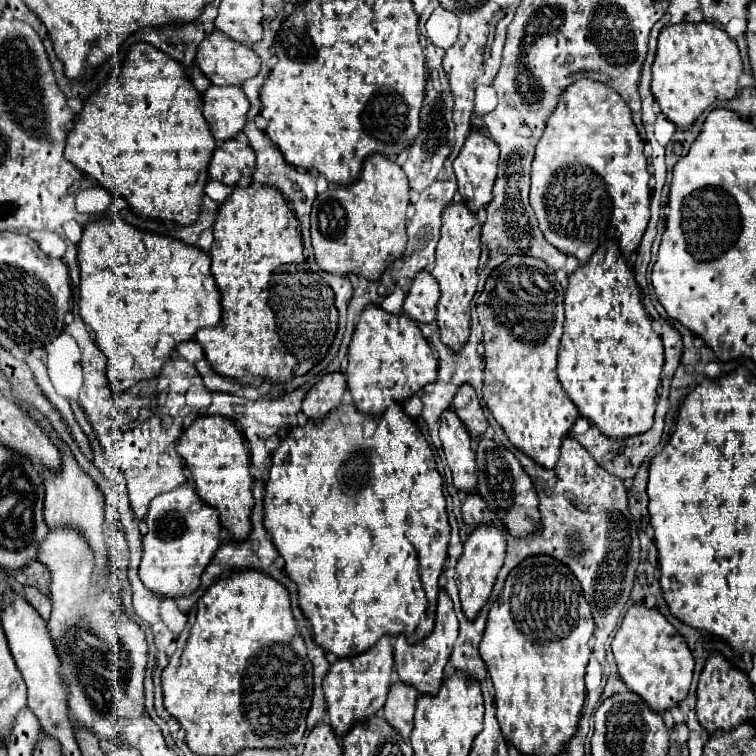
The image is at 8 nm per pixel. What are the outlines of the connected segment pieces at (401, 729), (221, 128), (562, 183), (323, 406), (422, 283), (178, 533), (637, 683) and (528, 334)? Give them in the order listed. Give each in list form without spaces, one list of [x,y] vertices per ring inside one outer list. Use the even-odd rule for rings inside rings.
[[[396,683],[390,687],[388,699],[386,699],[386,705],[382,711],[384,719],[402,735],[404,741],[408,741],[408,735],[412,731],[416,699],[418,699],[418,691],[414,687]]]
[[[212,85],[204,93],[204,117],[218,143],[234,139],[246,125],[250,101],[240,87]]]
[[[580,79],[570,85],[550,115],[532,161],[530,205],[544,239],[558,251],[574,255],[580,263],[586,263],[606,241],[618,241],[624,257],[630,257],[650,221],[650,173],[642,149],[644,141],[632,123],[630,109],[614,89],[592,79]]]
[[[342,373],[326,375],[304,397],[304,403],[302,403],[304,415],[312,421],[326,417],[342,403],[344,391],[346,391],[346,377]]]
[[[428,271],[416,277],[410,293],[404,299],[404,313],[416,323],[434,323],[436,321],[436,303],[440,297],[440,289],[436,287],[436,279]]]
[[[184,483],[172,493],[158,495],[146,515],[148,533],[144,535],[144,555],[140,563],[140,579],[152,593],[178,599],[192,595],[200,577],[220,547],[220,515],[216,509],[202,503],[192,487]]]
[[[642,603],[630,607],[612,641],[612,653],[624,685],[632,693],[640,695],[652,711],[664,713],[686,699],[692,683],[694,657],[686,641],[658,609],[646,609]]]
[[[512,255],[496,267],[476,301],[484,331],[486,369],[482,397],[508,441],[542,467],[556,467],[562,439],[580,417],[556,377],[564,323],[564,289],[540,259]]]

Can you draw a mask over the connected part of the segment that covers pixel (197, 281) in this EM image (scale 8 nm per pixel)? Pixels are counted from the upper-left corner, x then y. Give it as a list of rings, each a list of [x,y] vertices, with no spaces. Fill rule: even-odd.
[[[104,217],[88,223],[78,245],[80,263],[80,317],[94,331],[96,345],[106,355],[106,375],[114,395],[126,393],[132,385],[154,379],[160,369],[176,351],[178,343],[192,341],[202,327],[214,327],[220,323],[222,305],[220,291],[210,273],[210,257],[198,247],[162,237],[156,233],[140,231],[124,220]]]

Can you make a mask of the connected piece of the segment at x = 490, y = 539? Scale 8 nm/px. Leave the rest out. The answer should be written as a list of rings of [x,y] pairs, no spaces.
[[[480,525],[468,535],[468,541],[464,543],[464,555],[456,563],[456,585],[460,589],[460,603],[468,621],[474,621],[478,611],[486,605],[494,589],[498,571],[504,563],[504,555],[506,555],[506,539],[500,527]]]

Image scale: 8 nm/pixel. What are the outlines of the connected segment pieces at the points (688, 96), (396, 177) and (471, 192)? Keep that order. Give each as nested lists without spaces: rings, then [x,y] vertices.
[[[680,23],[660,31],[656,61],[652,65],[652,93],[664,117],[678,129],[690,129],[714,101],[734,99],[742,75],[738,45],[712,23]]]
[[[370,155],[364,163],[364,171],[360,175],[360,181],[348,187],[330,185],[328,191],[316,197],[316,203],[312,207],[310,215],[310,231],[312,231],[312,247],[316,255],[316,263],[322,271],[336,273],[336,275],[360,275],[370,281],[376,281],[382,277],[382,273],[404,255],[406,249],[406,209],[410,205],[408,199],[410,187],[404,171],[384,155]]]
[[[482,129],[470,131],[460,155],[454,161],[454,173],[458,179],[458,193],[469,209],[473,213],[478,213],[479,209],[488,207],[488,203],[492,201],[492,187],[494,187],[496,173],[498,173],[498,147],[488,137],[486,131]]]

